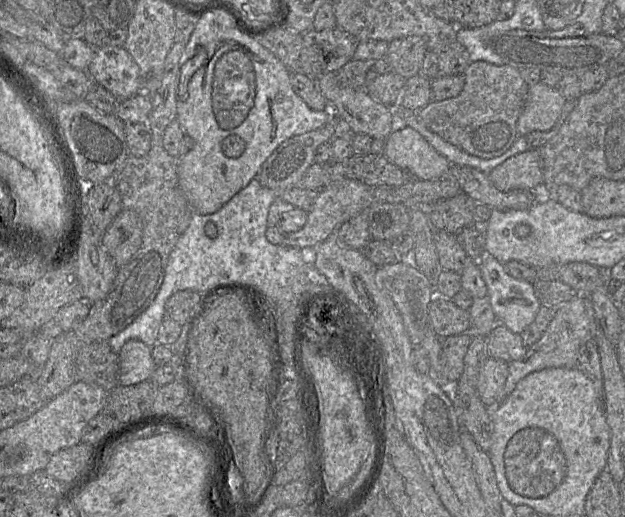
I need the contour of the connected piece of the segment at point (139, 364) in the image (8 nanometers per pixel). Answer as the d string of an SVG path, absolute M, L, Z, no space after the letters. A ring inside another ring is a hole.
M135 339L128 340L118 353L119 382L128 386L151 378L156 364L152 348Z

